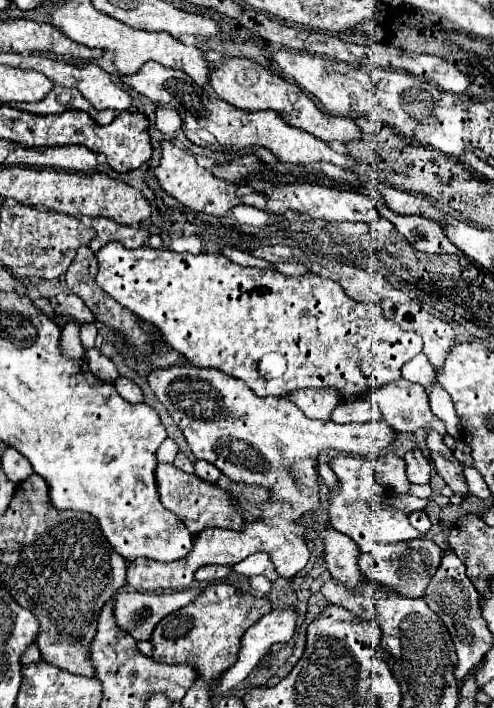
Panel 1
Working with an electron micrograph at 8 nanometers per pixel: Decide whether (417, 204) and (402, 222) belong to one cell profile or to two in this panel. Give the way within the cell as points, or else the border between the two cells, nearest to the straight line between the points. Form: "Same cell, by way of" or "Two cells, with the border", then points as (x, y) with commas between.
Two cells, with the border (375, 191), (378, 191), (383, 196), (385, 203), (391, 208), (391, 211), (394, 211), (398, 214), (417, 214), (423, 216)

